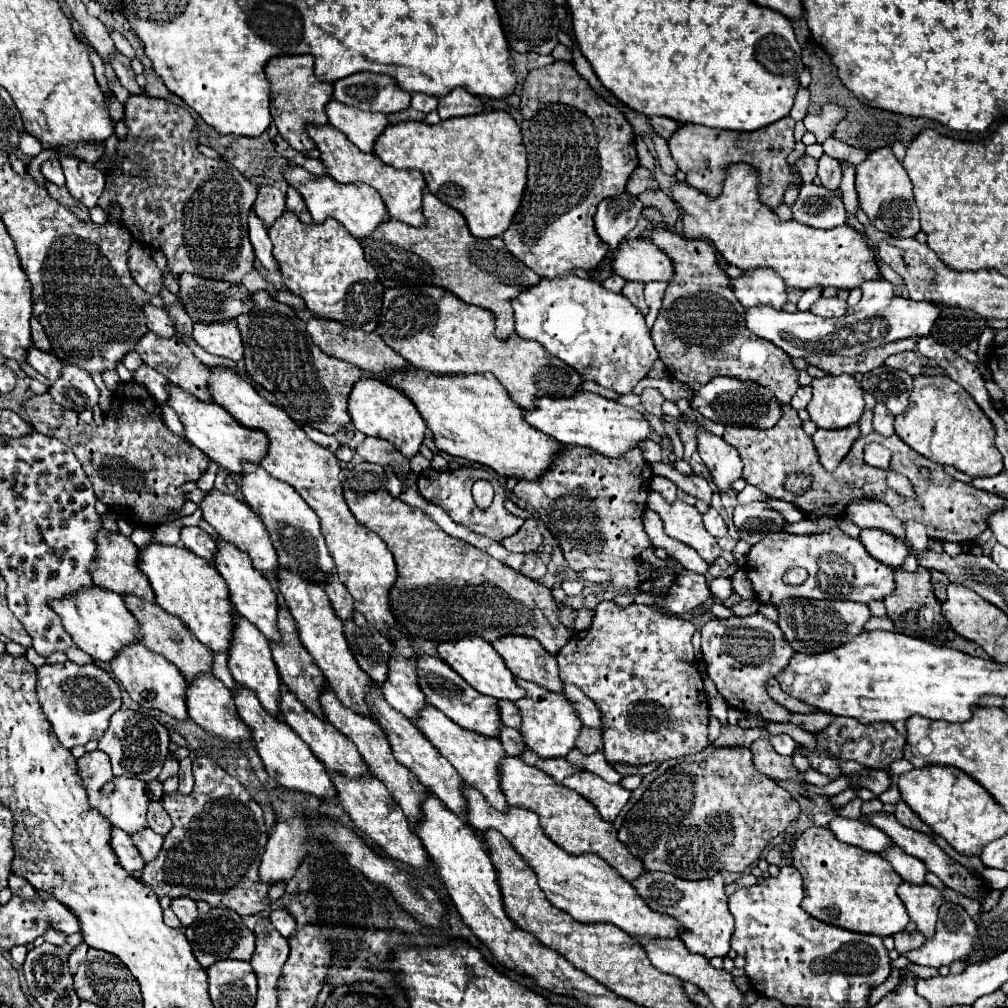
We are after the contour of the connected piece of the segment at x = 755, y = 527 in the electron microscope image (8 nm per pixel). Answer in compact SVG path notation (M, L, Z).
M759 501L759 503L749 503L749 505L737 505L733 513L733 523L737 527L739 539L747 541L749 545L755 545L763 541L767 533L781 531L787 521L779 511Z

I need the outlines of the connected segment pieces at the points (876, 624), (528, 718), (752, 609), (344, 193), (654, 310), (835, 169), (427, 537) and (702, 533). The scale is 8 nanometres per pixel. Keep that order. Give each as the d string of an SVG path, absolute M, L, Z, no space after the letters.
M871 617L871 621L865 625L865 629L883 629L883 631L893 631L893 623L887 617Z
M517 681L519 687L523 687L527 691L525 699L517 701L515 705L521 709L523 715L523 725L521 725L521 733L523 733L523 741L525 745L535 751L539 757L567 757L567 753L575 747L575 739L579 737L579 729L583 727L583 723L579 721L579 715L575 713L575 707L567 701L567 697L563 697L563 693L551 693L535 683Z
M741 601L739 605L733 607L733 613L735 615L753 615L759 611L759 601Z
M287 167L283 173L285 173L287 183L303 195L305 205L307 205L307 209L309 209L315 223L323 223L325 217L333 217L353 237L363 239L363 237L371 235L383 223L385 215L389 215L387 207L383 205L383 199L379 197L379 193L371 185L365 185L365 183L343 185L343 183L337 183L335 179L331 179L329 175L315 177L311 173L307 173L303 167Z
M655 281L655 283L647 283L645 285L645 301L649 305L649 313L647 313L647 325L649 327L653 325L655 317L659 315L665 289L667 289L667 283L663 283L663 281Z
M823 153L819 159L817 175L819 175L823 187L835 191L835 189L839 189L839 183L841 183L841 163L837 159L829 157L827 153Z
M363 461L343 477L345 501L357 521L375 531L395 557L399 579L391 589L391 611L411 635L435 643L463 637L497 641L505 635L525 635L537 639L549 653L563 649L571 635L567 627L559 625L559 605L549 587L447 535L425 513L393 497L385 489L385 481L385 473Z
M651 491L647 497L647 507L659 513L669 537L693 547L709 565L717 561L721 555L717 539L711 537L707 529L703 529L701 513L691 503L681 499L667 503L657 491Z

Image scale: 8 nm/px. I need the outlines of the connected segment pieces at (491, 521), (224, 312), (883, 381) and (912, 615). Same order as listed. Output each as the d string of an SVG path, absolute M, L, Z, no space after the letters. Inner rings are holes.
M425 469L425 471L419 473L417 489L419 489L419 493L421 493L427 501L431 501L431 503L439 505L443 511L447 511L447 515L449 515L455 523L459 523L459 525L463 525L463 527L467 527L467 529L471 529L471 531L475 531L475 533L479 533L479 535L491 537L491 539L495 539L495 541L503 541L505 537L517 533L519 527L523 525L523 519L521 519L521 517L513 517L511 513L507 513L507 509L503 507L503 501L505 501L505 497L507 497L507 495L505 495L505 489L503 489L503 487L499 485L499 481L497 481L491 473L487 473L485 469L457 469L457 471ZM477 479L487 479L487 481L491 481L493 487L495 487L495 499L493 499L491 507L487 507L487 509L479 509L479 507L475 505L475 501L473 501L471 487L473 487L473 483L475 483Z
M183 273L181 277L181 303L193 321L227 321L251 309L249 293L245 287L227 285L225 281L213 281Z
M885 365L863 375L861 383L861 387L869 391L877 401L883 401L893 415L899 415L907 409L911 385L913 379L909 373L903 373L899 369L889 369Z
M919 567L915 573L907 573L903 569L895 571L895 583L897 589L893 595L889 595L883 603L887 607L887 617L895 623L895 631L911 635L911 637L919 637L925 639L933 645L945 645L945 647L953 647L959 651L965 651L969 655L975 657L983 657L987 659L989 655L983 653L983 649L979 649L979 645L975 645L973 641L967 641L965 637L959 637L955 633L955 629L951 629L949 621L943 617L941 613L941 603L937 601L935 593L933 593L933 585L931 585L931 573L923 567Z

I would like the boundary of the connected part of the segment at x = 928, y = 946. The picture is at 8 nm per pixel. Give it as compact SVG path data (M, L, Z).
M945 899L939 907L935 937L927 939L923 947L909 951L907 959L917 965L929 965L935 969L965 959L973 951L977 937L975 929L977 925L967 915L967 911L961 905Z

